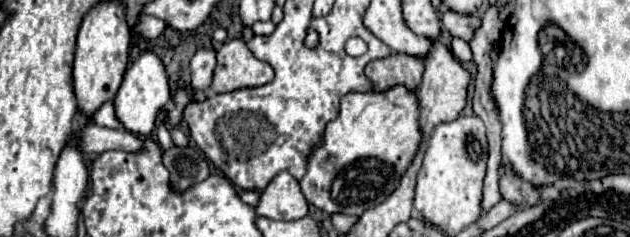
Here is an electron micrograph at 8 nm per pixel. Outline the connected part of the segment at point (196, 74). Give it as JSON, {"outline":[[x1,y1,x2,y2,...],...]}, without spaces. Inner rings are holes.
{"outline":[[199,48,191,58,191,88,195,88,195,100,203,100,215,68,215,50]]}

